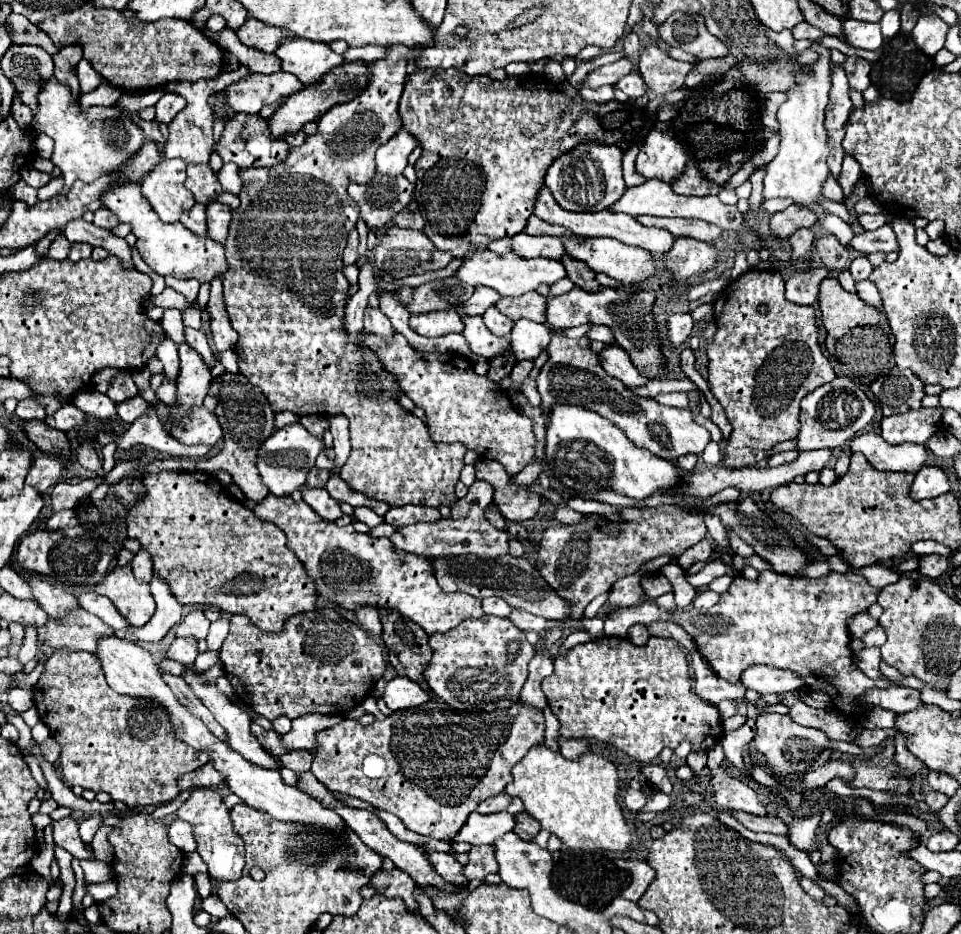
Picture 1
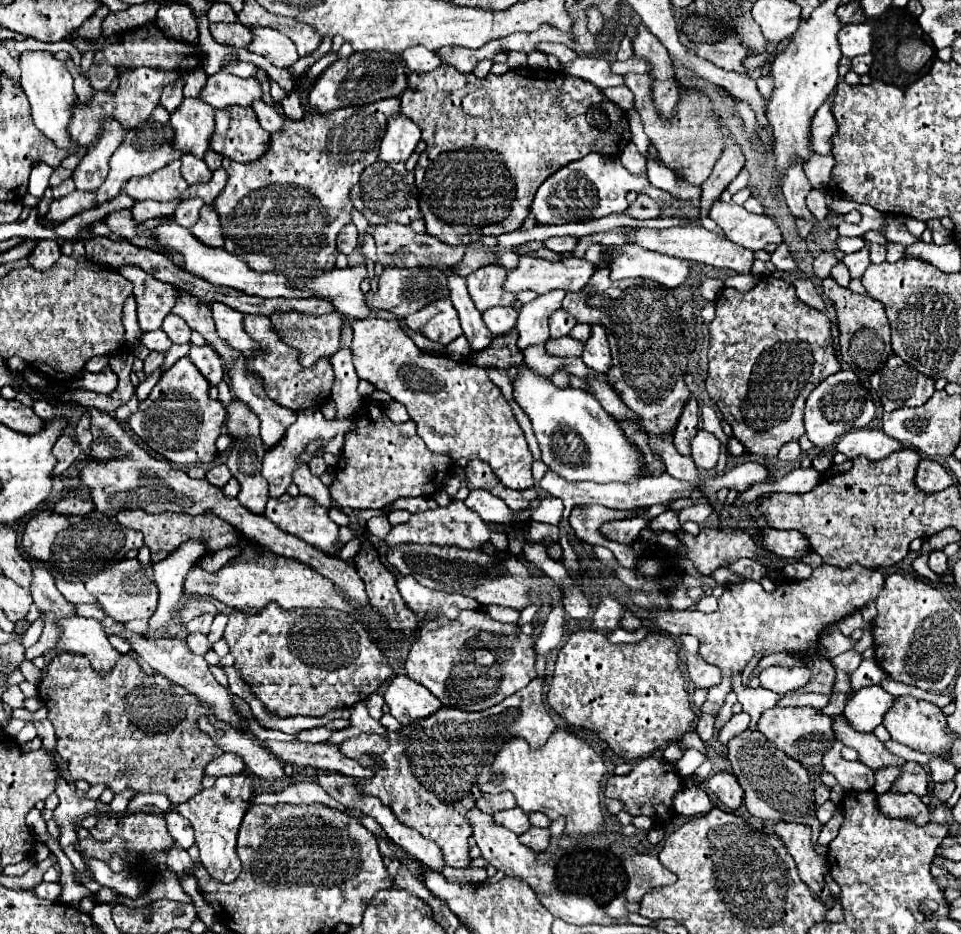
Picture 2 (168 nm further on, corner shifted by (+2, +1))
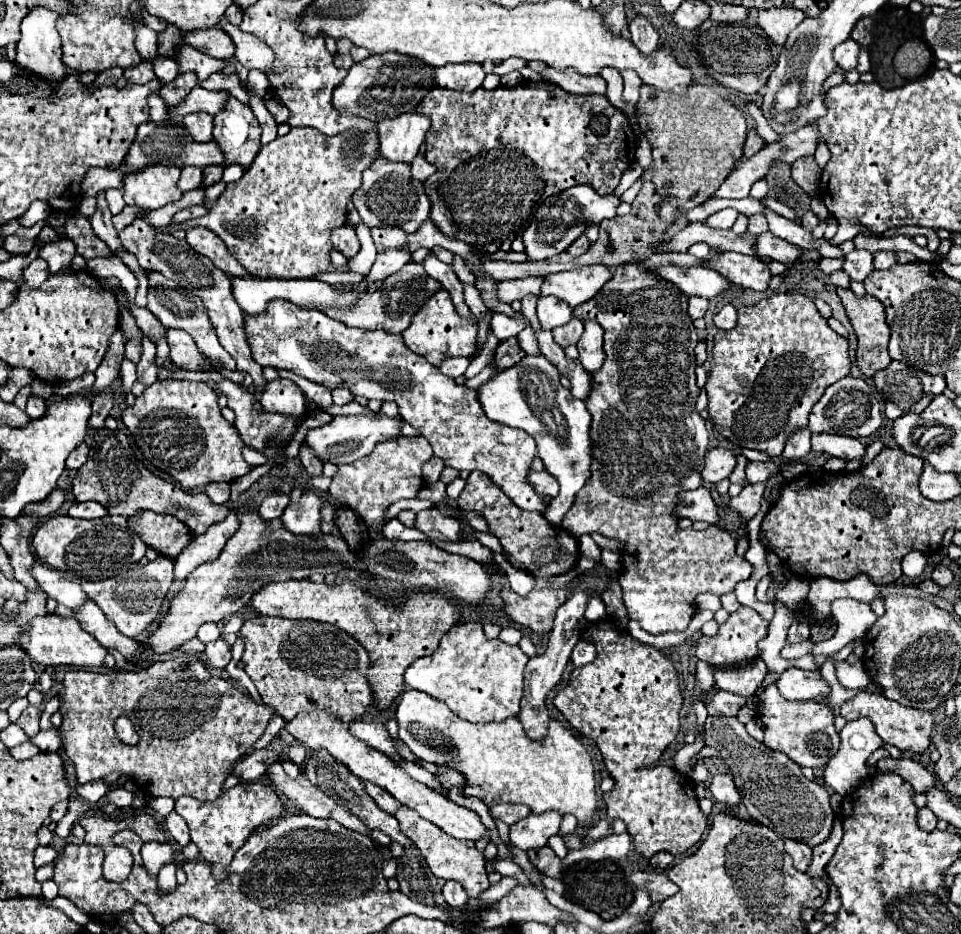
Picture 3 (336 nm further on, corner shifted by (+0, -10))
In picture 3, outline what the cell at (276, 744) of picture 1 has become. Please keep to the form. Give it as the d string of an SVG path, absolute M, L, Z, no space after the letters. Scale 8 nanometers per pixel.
M363 782L365 784L365 790L369 792L369 796L375 800L375 804L383 810L383 812L387 812L387 814L395 814L397 812L397 808L401 806L393 796L389 796L385 790L381 790L381 788L377 788L377 786L373 786L373 784L369 784L369 782Z

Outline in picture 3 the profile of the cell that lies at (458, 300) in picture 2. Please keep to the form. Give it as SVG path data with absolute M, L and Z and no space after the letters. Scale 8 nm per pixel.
M431 252L431 254L427 254L427 258L423 260L423 268L425 268L425 272L427 272L431 278L439 280L441 286L451 294L451 300L453 300L453 304L457 306L457 312L459 312L463 318L467 318L467 320L471 320L471 322L477 322L477 318L473 316L473 312L467 308L467 304L465 304L465 300L463 300L463 284L461 284L459 278L455 276L451 264L445 264L445 262L437 260L437 256Z

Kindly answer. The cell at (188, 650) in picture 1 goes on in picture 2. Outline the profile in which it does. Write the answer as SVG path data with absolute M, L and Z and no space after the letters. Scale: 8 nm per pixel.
M189 633L185 637L185 643L189 645L189 649L195 653L195 655L205 655L205 651L211 647L207 637L203 633Z

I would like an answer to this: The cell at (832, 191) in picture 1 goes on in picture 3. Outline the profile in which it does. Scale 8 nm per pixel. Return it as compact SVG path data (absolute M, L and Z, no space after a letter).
M819 138L819 140L817 140L817 150L815 150L815 162L817 162L817 166L819 166L819 168L823 168L823 166L829 162L829 158L831 158L829 148L827 148L825 140L823 140L823 138Z

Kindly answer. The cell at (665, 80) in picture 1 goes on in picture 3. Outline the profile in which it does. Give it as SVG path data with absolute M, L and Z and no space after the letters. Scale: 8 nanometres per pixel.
M637 14L631 22L629 22L629 32L631 32L631 40L633 44L643 52L643 54L651 54L657 46L659 46L659 34L653 28L653 24L643 16Z

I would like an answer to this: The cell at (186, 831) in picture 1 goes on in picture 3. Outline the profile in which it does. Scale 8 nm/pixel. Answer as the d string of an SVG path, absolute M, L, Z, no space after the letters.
M171 812L165 816L165 826L169 830L169 834L181 844L181 846L187 846L191 840L189 840L189 830L187 830L187 824L185 820L177 814L177 812Z

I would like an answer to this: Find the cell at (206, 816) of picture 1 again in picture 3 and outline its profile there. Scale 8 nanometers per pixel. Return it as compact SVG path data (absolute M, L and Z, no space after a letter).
M247 782L247 786L237 784L225 790L213 802L201 802L201 800L195 800L193 796L181 796L175 802L175 812L185 818L189 826L191 842L197 844L201 858L211 864L213 874L217 878L223 878L227 866L231 864L233 854L243 846L249 834L281 818L285 812L285 804L281 802L281 796L277 794L277 790L273 790L271 784Z

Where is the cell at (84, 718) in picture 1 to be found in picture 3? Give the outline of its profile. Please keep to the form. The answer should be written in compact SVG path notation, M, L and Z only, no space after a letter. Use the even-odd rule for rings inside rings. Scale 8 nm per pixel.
M183 654L165 662L157 662L139 672L83 672L71 670L65 674L61 698L63 724L59 728L63 748L77 770L79 784L105 778L111 772L121 772L131 776L143 796L169 796L177 800L183 794L189 794L197 800L211 802L221 796L225 778L233 772L239 756L253 746L265 732L269 720L277 710L267 704L255 702L243 688L233 686L227 678L211 674L205 662L199 656ZM119 716L131 718L135 724L141 742L137 746L123 744L113 730L113 724Z

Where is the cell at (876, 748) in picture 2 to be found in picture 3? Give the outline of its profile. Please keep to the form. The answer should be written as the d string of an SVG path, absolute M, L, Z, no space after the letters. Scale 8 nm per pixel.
M883 758L881 762L877 762L877 770L893 770L897 772L905 782L909 782L913 786L913 790L917 794L925 794L925 790L931 790L937 786L937 780L933 776L933 772L929 772L925 766L921 766L915 760L909 758Z

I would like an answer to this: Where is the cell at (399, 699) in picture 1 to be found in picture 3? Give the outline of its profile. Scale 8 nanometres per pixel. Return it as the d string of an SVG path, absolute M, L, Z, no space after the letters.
M407 688L401 694L401 702L397 706L395 718L399 722L401 740L409 746L409 750L419 760L425 760L437 766L449 766L465 776L465 796L475 796L483 800L487 806L495 806L501 802L527 804L533 814L541 814L545 810L557 810L561 814L573 814L579 820L579 824L589 822L591 816L595 814L597 796L595 796L595 772L593 772L591 756L585 750L585 746L573 736L573 732L567 730L557 720L549 722L547 738L537 742L525 734L517 716L507 718L503 722L471 724L453 716L445 702L411 688Z

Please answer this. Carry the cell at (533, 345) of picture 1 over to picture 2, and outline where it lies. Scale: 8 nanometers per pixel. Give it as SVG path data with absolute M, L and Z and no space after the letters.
M549 291L545 295L539 295L533 299L529 305L523 305L517 317L517 331L519 331L519 341L517 347L519 351L531 347L531 345L541 345L549 339L549 325L547 319L553 311L561 307L561 301L565 297L565 291Z

